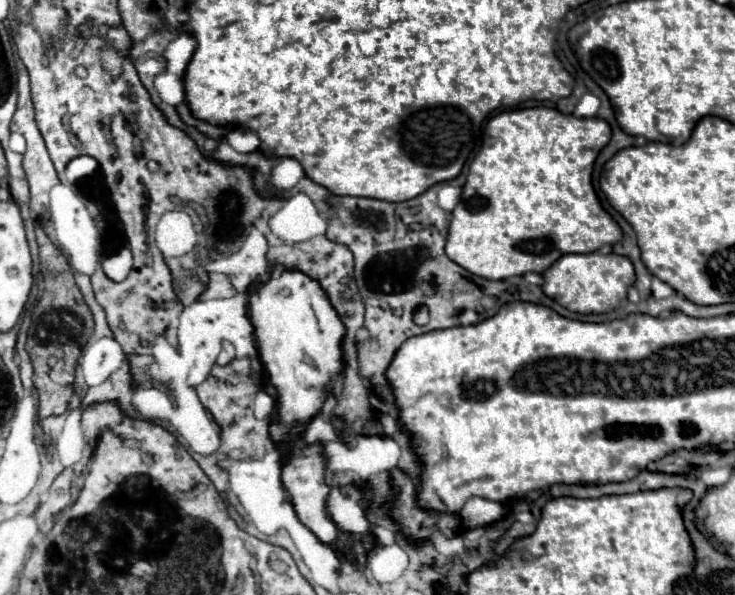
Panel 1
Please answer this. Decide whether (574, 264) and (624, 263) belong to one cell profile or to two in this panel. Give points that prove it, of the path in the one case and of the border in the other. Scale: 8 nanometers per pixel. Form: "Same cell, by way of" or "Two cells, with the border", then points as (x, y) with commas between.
Same cell, by way of (591, 275), (608, 268), (625, 269)

